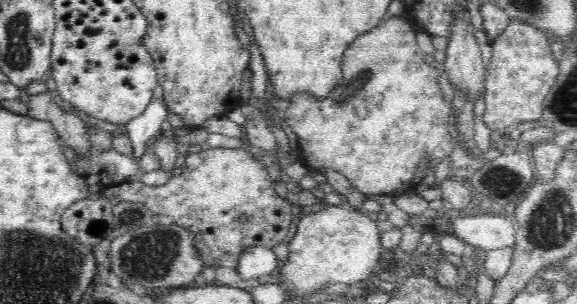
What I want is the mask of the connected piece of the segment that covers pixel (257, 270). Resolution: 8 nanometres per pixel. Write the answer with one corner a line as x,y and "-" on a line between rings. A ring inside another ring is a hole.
257,245
239,255
238,266
234,269
242,280
257,280
259,276
271,274
280,264
272,248

